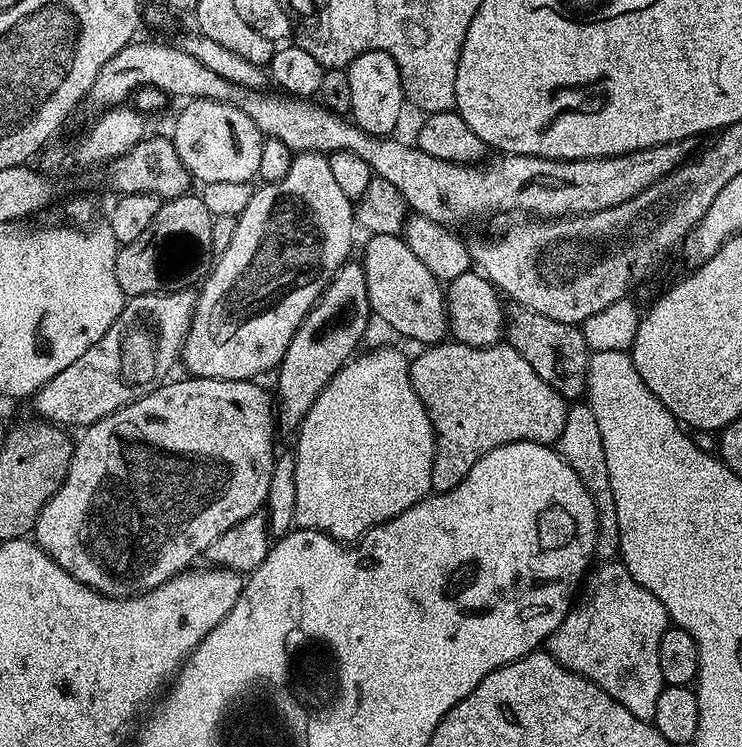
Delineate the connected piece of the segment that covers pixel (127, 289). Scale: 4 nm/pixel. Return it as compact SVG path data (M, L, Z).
M185 194L172 200L164 200L154 222L142 233L142 238L134 238L132 244L125 244L116 253L116 277L118 286L125 294L142 292L171 292L174 286L189 283L188 276L204 264L204 252L212 252L210 210L200 201L199 195Z

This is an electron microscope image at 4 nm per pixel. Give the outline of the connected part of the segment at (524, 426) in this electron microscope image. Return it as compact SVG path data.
M441 342L423 349L421 356L412 356L410 360L410 382L422 402L426 406L428 417L432 423L432 431L436 433L436 457L432 463L432 492L448 492L490 450L498 446L506 446L514 442L534 442L535 444L555 445L560 439L562 430L568 421L569 405L564 397L554 390L538 374L534 374L534 366L518 354L506 342L491 344L485 348L466 346L455 342Z

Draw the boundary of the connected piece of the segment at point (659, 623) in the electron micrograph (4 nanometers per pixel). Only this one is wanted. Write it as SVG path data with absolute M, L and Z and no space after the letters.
M600 562L587 573L578 599L569 608L566 618L550 634L546 641L546 650L563 668L574 674L582 674L594 686L606 690L614 702L622 702L634 718L642 718L651 722L654 710L658 710L658 694L666 687L662 678L662 666L658 666L658 642L662 642L662 634L670 626L666 606L646 586L642 586L630 574L630 570L622 562Z

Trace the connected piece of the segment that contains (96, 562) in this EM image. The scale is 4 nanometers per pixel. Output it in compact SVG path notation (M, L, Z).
M189 375L188 380L176 379L169 379L150 394L146 394L146 398L126 404L114 414L83 429L81 436L84 437L75 441L72 461L62 486L50 498L50 502L44 504L36 519L34 539L47 556L54 558L54 562L58 562L58 566L62 566L66 574L104 596L140 596L143 592L149 592L168 580L173 580L179 572L186 572L193 567L203 557L210 542L226 534L230 526L238 526L238 522L257 515L268 499L270 474L278 455L277 449L272 449L272 443L278 437L278 412L274 407L273 393L269 389L267 392L256 380L219 380L193 375Z

